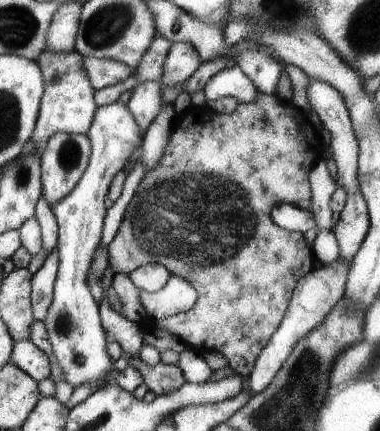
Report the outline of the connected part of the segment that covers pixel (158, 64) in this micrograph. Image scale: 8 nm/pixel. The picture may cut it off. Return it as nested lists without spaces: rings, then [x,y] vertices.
[[[154,38],[134,70],[139,83],[157,81],[163,75],[164,63],[172,44],[165,38]]]

